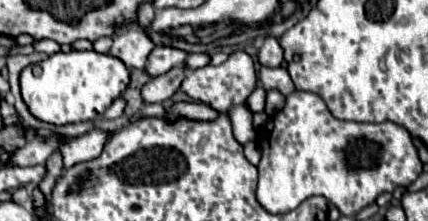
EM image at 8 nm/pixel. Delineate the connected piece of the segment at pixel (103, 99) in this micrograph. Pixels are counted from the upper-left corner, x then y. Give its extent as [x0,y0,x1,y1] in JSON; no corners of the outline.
[20,50,130,124]

